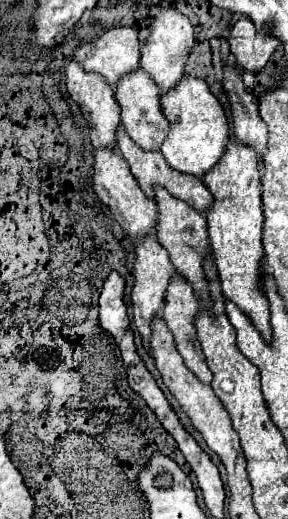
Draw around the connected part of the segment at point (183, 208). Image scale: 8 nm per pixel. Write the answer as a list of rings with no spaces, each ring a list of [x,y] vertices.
[[[155,186],[155,204],[157,204],[157,220],[155,220],[155,236],[157,242],[167,250],[173,266],[179,274],[183,274],[189,284],[193,286],[199,300],[209,308],[211,300],[207,298],[207,280],[203,276],[203,258],[209,254],[209,242],[207,242],[207,222],[205,216],[195,212],[189,204],[183,200],[171,196],[163,186]]]

